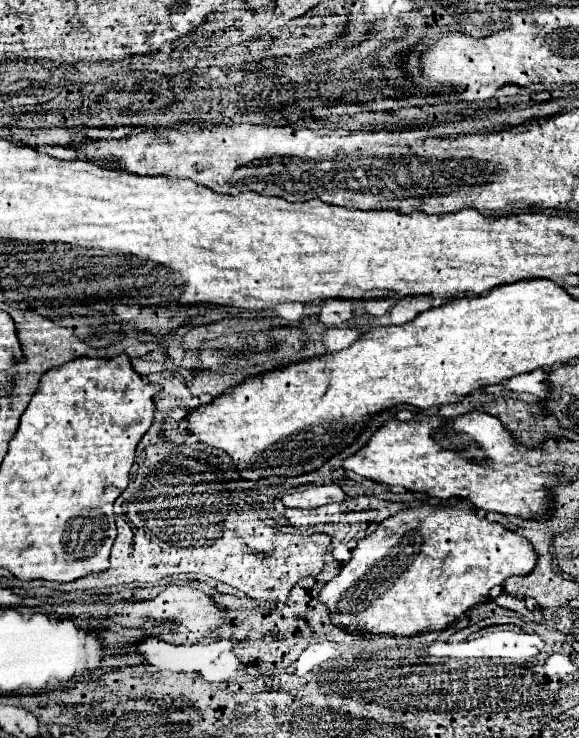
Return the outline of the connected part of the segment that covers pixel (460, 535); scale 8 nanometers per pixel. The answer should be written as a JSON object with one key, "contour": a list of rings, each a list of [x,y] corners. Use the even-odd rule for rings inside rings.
{"contour":[[[459,501],[457,505],[423,505],[423,507],[413,507],[413,509],[405,509],[395,513],[393,517],[385,519],[383,523],[377,525],[377,529],[367,535],[365,539],[361,539],[357,543],[357,547],[351,551],[351,559],[341,567],[339,575],[335,579],[331,579],[319,593],[319,599],[327,605],[327,609],[331,611],[331,621],[351,633],[387,633],[387,635],[417,635],[417,633],[425,633],[425,631],[441,631],[445,627],[449,627],[453,621],[457,621],[465,611],[469,611],[473,605],[483,603],[489,599],[489,589],[495,585],[503,585],[503,581],[511,575],[527,575],[533,571],[535,563],[537,563],[537,551],[533,549],[533,545],[517,535],[515,531],[505,529],[501,523],[491,523],[485,517],[481,519],[475,509],[467,503],[467,501]]]}

